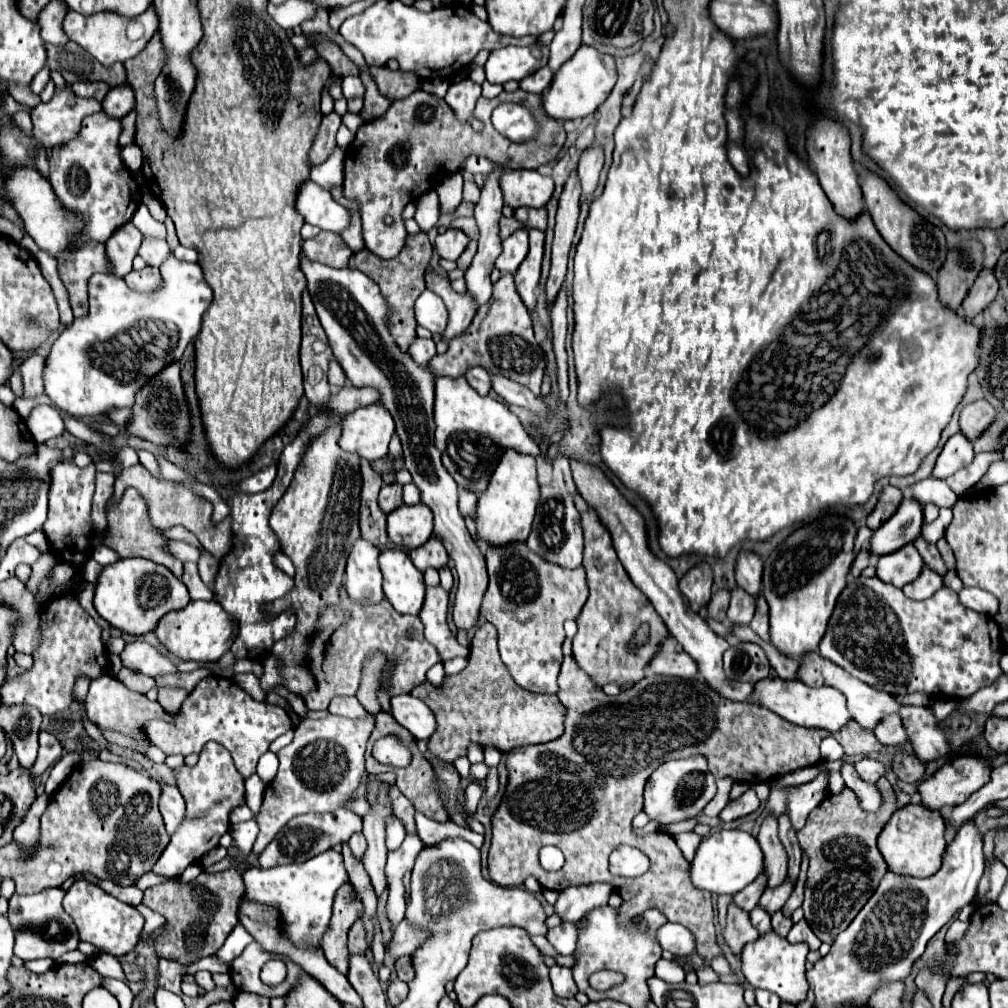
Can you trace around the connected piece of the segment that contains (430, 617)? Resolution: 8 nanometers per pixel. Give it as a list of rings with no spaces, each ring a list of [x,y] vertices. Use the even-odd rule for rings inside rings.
[[[441,585],[427,589],[419,619],[425,625],[423,631],[425,639],[437,649],[441,661],[453,659],[457,655],[459,657],[469,655],[469,649],[461,647],[447,627],[447,593],[441,589]]]

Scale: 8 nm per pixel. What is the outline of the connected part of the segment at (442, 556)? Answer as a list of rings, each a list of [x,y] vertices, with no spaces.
[[[429,539],[429,543],[425,543],[425,545],[421,545],[421,549],[415,549],[413,553],[409,553],[411,555],[411,561],[413,561],[413,565],[421,571],[421,573],[425,573],[429,567],[433,567],[433,569],[443,569],[443,567],[447,567],[447,561],[449,561],[449,555],[447,555],[447,551],[445,551],[445,547],[443,547],[443,543],[439,541],[439,539]]]

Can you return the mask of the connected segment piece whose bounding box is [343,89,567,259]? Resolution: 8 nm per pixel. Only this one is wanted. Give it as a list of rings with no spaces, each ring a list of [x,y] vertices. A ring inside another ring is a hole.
[[[417,89],[409,97],[393,101],[383,117],[359,127],[353,143],[347,149],[343,195],[351,195],[361,203],[365,245],[371,253],[381,259],[395,259],[405,247],[407,239],[407,231],[401,219],[403,207],[409,201],[421,197],[425,191],[437,187],[445,177],[453,175],[459,167],[459,161],[465,161],[469,155],[481,153],[483,157],[493,159],[507,169],[537,169],[545,163],[555,161],[567,139],[563,121],[553,119],[545,113],[543,95],[527,93],[523,89],[517,89],[515,93],[503,91],[493,99],[481,97],[477,101],[477,119],[485,125],[481,133],[473,131],[467,123],[457,123],[457,117],[443,99]],[[503,101],[521,103],[533,109],[537,121],[541,121],[541,135],[533,143],[515,145],[495,133],[491,125],[491,111]],[[345,189],[359,189],[359,195]]]

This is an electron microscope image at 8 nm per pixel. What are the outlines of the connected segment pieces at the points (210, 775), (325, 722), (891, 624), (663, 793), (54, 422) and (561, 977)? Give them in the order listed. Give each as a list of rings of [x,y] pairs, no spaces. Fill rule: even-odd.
[[[209,741],[203,747],[199,755],[199,763],[195,767],[183,765],[175,769],[175,773],[177,773],[179,791],[187,803],[187,817],[177,829],[177,833],[171,837],[159,861],[151,869],[155,875],[163,875],[163,877],[179,877],[187,869],[187,865],[199,863],[207,851],[215,849],[219,845],[219,839],[229,831],[229,813],[237,805],[245,803],[243,779],[233,767],[233,759],[229,751],[215,741]]]
[[[327,715],[325,719],[303,719],[295,727],[293,741],[277,753],[279,773],[265,789],[261,815],[257,817],[261,831],[253,845],[255,855],[259,855],[273,841],[277,831],[293,817],[303,813],[335,811],[353,799],[355,789],[367,777],[363,753],[373,731],[373,723],[373,715],[369,715],[369,719],[359,719],[357,723],[337,715]]]
[[[859,577],[851,579],[839,595],[837,607],[827,625],[827,633],[819,643],[819,655],[873,689],[889,687],[887,693],[891,695],[921,691],[937,699],[965,699],[979,689],[993,685],[1003,675],[1003,669],[999,667],[999,659],[1003,655],[1001,637],[999,631],[995,631],[991,637],[991,629],[999,629],[999,625],[989,615],[963,607],[957,601],[957,593],[947,587],[939,589],[933,597],[917,603],[905,597],[901,589],[889,583],[881,583],[879,577]]]
[[[703,755],[667,761],[653,771],[649,783],[645,785],[645,813],[649,819],[657,819],[661,823],[677,823],[699,815],[699,811],[715,797],[715,793],[715,777],[709,773],[707,759]]]
[[[49,405],[35,407],[29,413],[25,423],[27,423],[29,433],[33,435],[33,439],[37,443],[47,443],[49,439],[55,439],[55,437],[59,437],[65,431],[61,415],[57,413],[57,409],[49,407]]]
[[[553,965],[550,967],[549,976],[554,993],[558,997],[575,997],[577,985],[573,983],[573,975],[571,975],[571,971],[567,967]]]

